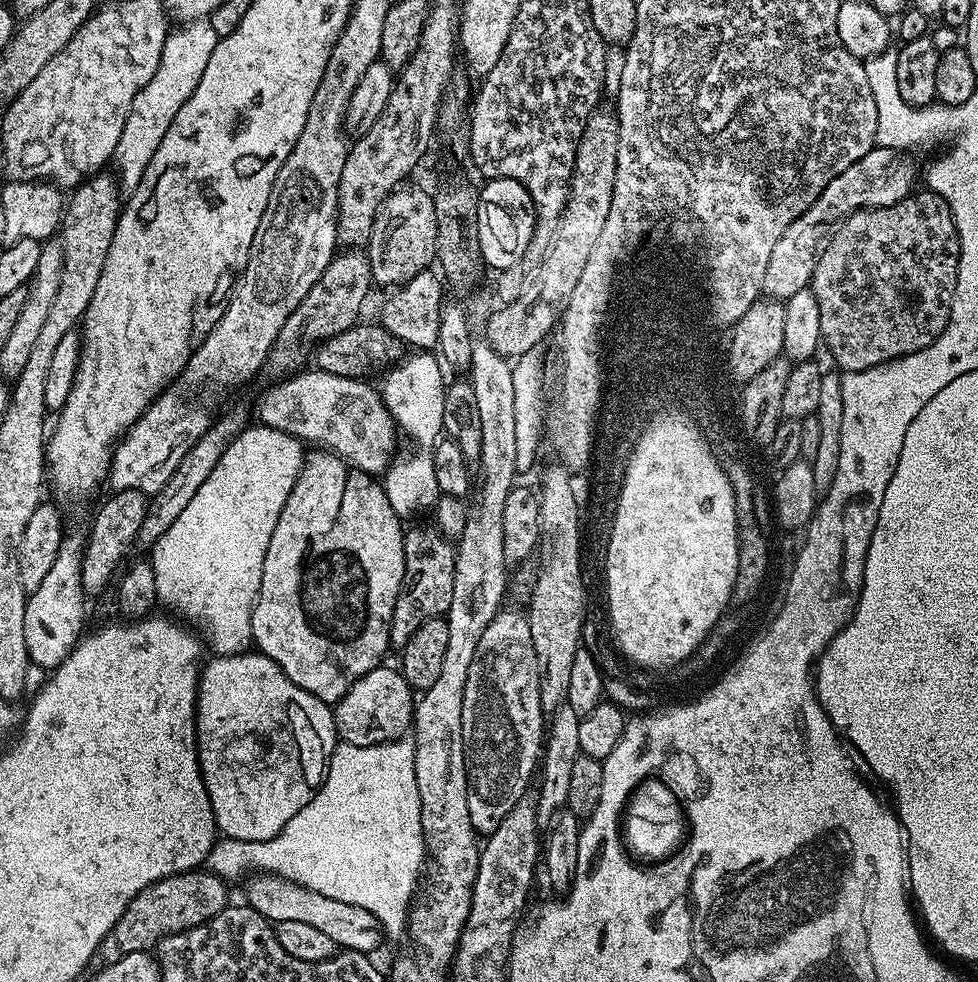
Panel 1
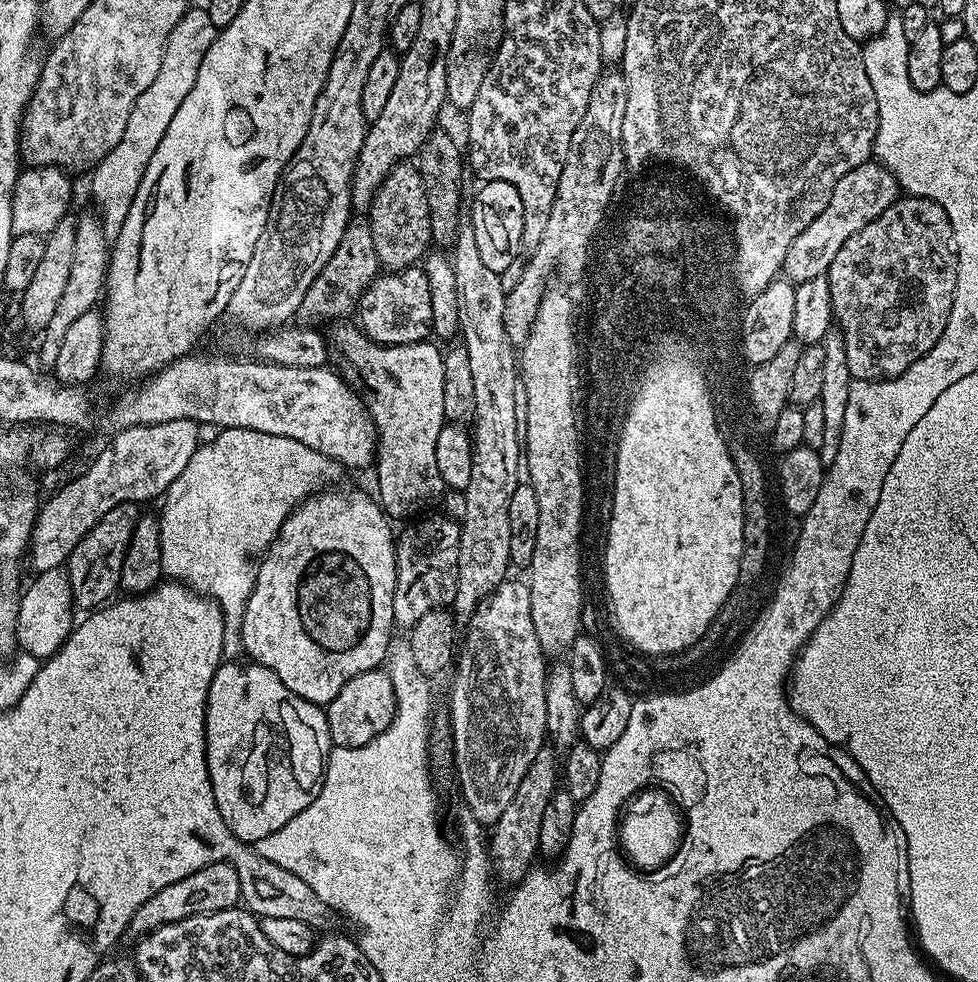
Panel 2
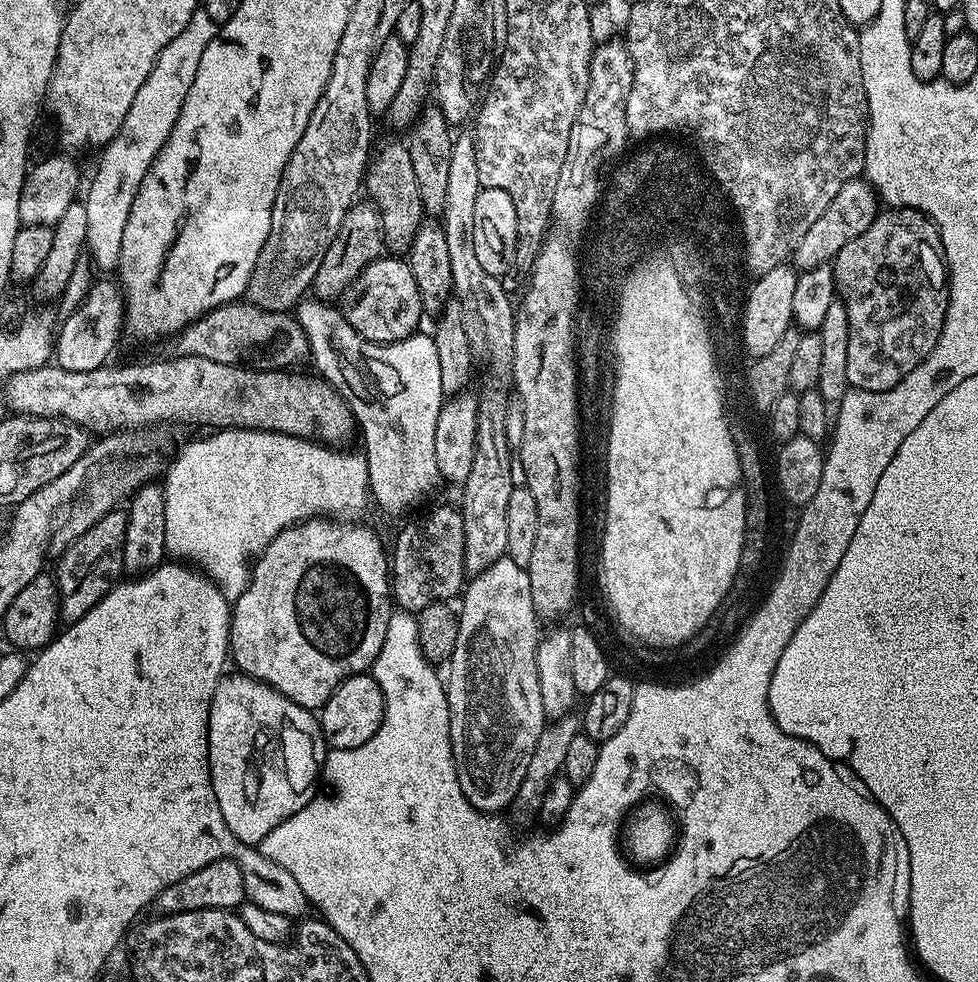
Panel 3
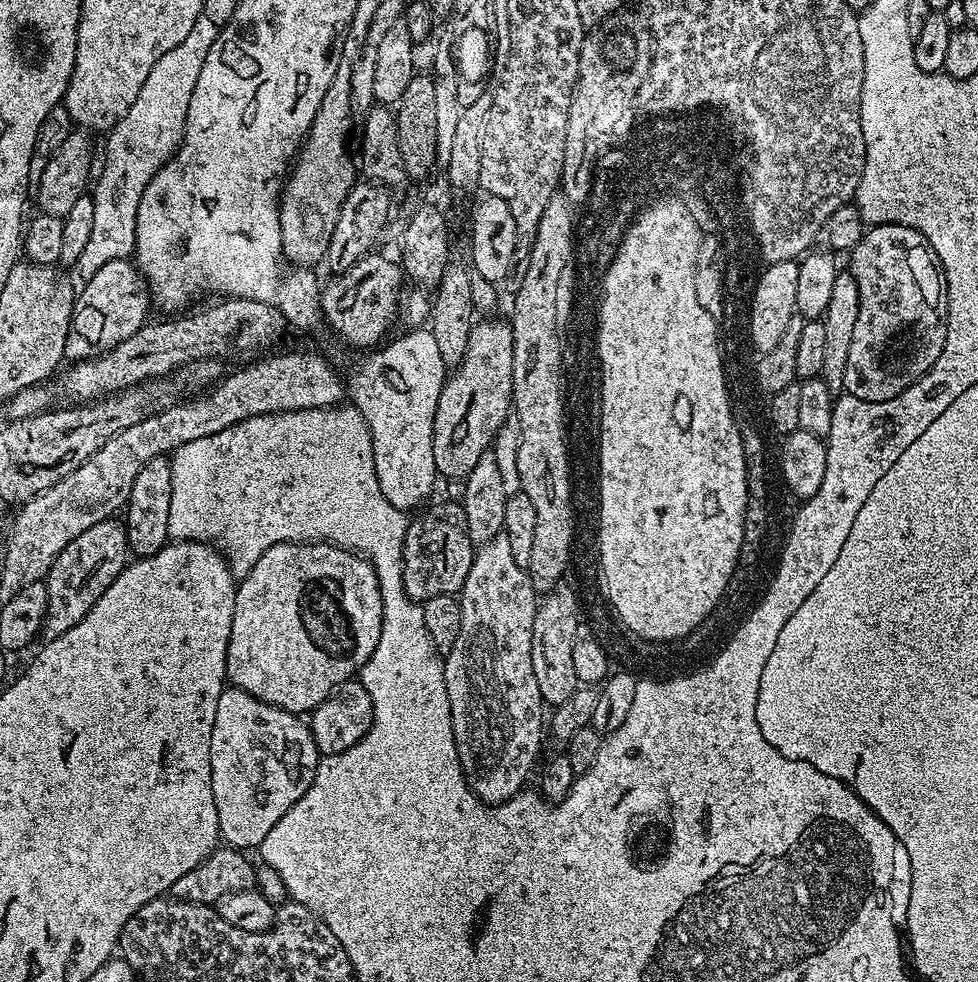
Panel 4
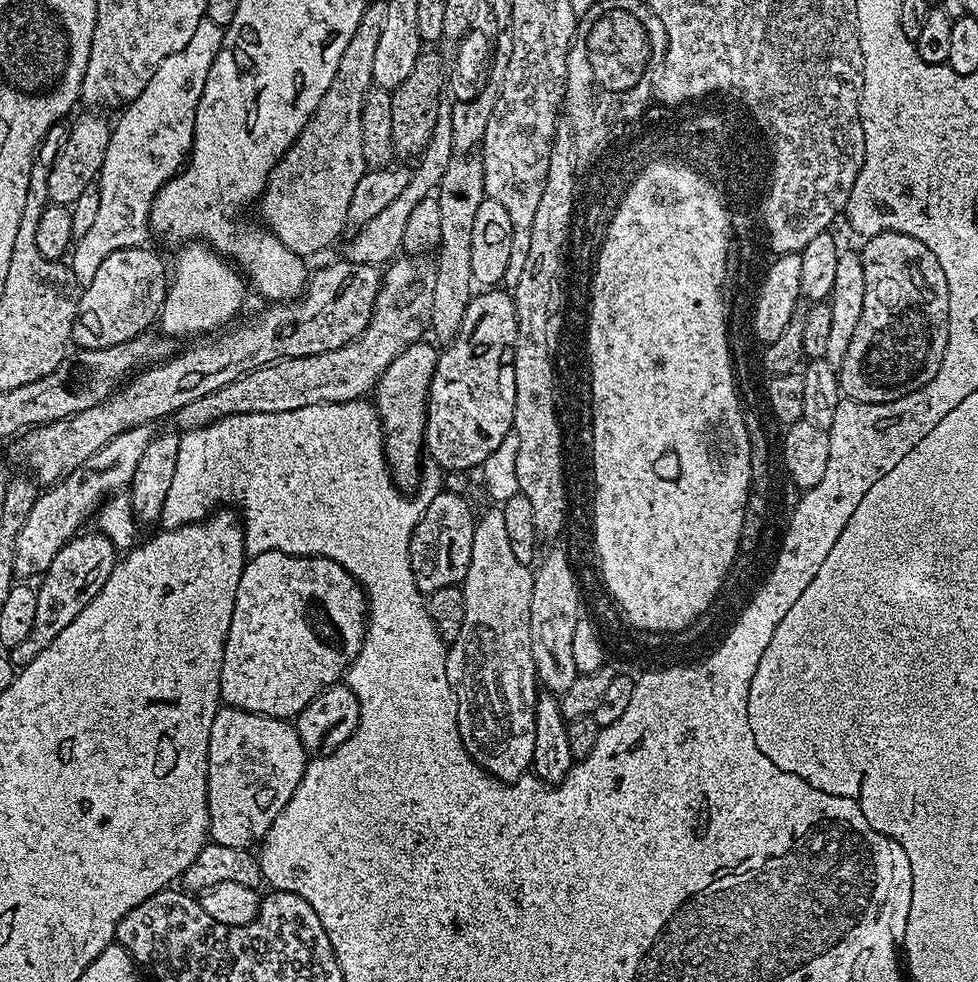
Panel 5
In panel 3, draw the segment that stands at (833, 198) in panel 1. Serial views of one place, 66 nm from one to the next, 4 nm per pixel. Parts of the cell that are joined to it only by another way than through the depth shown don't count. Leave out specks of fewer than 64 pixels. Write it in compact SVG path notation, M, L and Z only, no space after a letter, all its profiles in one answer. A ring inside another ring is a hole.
M857 178L846 182L846 186L842 186L842 190L834 194L834 202L830 202L830 206L822 210L822 218L818 218L818 222L814 222L810 230L806 230L802 242L798 242L794 253L795 267L800 272L805 272L819 264L835 261L838 250L842 250L846 242L858 238L858 234L862 234L876 221L878 215L876 204L878 205L877 194L867 179Z

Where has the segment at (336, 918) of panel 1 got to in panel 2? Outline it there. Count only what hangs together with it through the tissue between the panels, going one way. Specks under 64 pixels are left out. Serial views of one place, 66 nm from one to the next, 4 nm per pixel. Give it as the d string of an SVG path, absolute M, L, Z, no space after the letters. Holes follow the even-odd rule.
M240 840L236 848L241 848L238 854L230 857L229 864L238 870L238 882L240 883L241 893L246 894L246 904L257 917L266 918L298 918L298 922L306 922L314 930L328 928L334 919L334 913L298 874L290 874L290 870L282 870L278 862L270 862L270 858L262 858L251 843Z

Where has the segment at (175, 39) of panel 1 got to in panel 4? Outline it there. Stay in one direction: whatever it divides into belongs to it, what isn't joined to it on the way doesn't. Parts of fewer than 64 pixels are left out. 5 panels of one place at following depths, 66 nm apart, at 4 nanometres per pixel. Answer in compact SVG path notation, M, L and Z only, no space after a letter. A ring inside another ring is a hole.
M200 16L190 29L190 34L186 34L178 46L154 62L146 82L142 82L142 90L138 90L138 98L134 98L134 106L130 106L130 110L126 110L124 117L107 133L104 169L101 172L99 169L91 193L94 224L90 240L74 267L81 281L94 278L94 274L98 274L106 262L127 260L135 253L138 202L142 202L142 194L150 178L154 178L160 167L176 154L176 148L184 136L186 110L190 110L194 82L198 82L198 74L202 74L202 62L206 62L210 46L216 44L217 33L214 22Z

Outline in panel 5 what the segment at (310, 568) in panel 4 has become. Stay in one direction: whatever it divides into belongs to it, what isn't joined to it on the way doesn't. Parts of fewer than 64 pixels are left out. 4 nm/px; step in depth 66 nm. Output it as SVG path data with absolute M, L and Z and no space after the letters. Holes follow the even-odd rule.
M267 552L251 557L241 567L238 590L232 598L230 630L224 637L224 657L222 658L222 678L220 679L221 701L229 708L241 708L254 714L291 721L314 698L318 698L318 694L322 694L322 690L326 690L331 684L339 684L345 679L348 667L354 662L354 658L358 658L358 654L362 650L367 614L368 601L363 588L342 565L330 558L325 556L287 556L284 552Z

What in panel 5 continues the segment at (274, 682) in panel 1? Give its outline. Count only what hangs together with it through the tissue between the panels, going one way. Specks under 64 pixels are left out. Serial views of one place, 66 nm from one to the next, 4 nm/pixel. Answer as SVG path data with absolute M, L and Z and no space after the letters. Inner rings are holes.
M221 706L214 726L210 726L208 834L211 843L246 849L259 845L282 806L298 790L309 759L289 721Z

